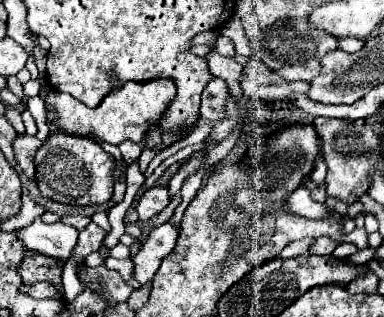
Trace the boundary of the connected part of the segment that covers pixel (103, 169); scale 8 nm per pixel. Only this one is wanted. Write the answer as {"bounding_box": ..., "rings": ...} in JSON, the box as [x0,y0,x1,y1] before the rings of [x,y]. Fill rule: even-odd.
{"bounding_box":[35,135,115,205],"rings":[[[51,135],[35,153],[35,181],[43,197],[67,205],[107,203],[113,195],[115,159],[107,155],[95,141],[79,139],[79,135]]]}

